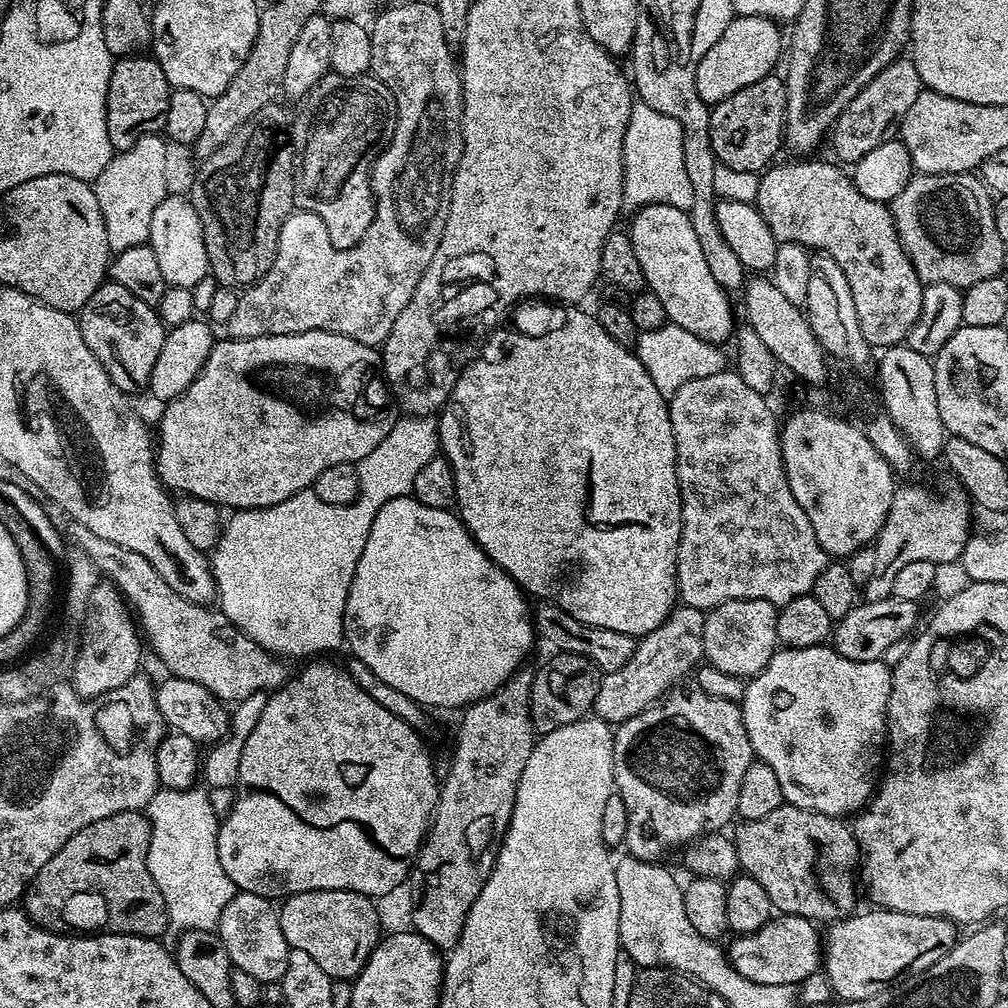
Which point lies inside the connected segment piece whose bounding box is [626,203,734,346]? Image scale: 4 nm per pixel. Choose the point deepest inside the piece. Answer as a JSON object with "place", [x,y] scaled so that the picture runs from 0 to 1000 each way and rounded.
{"place":[668,263]}

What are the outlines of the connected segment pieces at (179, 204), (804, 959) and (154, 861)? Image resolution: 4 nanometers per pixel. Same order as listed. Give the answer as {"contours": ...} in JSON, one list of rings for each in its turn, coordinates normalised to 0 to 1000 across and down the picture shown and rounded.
{"contours":[[[[168,192],[161,200],[157,200],[153,216],[149,216],[147,241],[151,243],[153,253],[157,255],[161,276],[165,276],[169,284],[190,287],[196,280],[200,280],[200,276],[207,274],[204,240],[200,236],[200,220],[186,193]]],[[[774,907],[752,923],[731,928],[730,934],[724,938],[721,938],[720,947],[728,962],[744,970],[744,974],[756,974],[756,978],[793,978],[800,970],[814,963],[815,960],[815,925],[810,921],[813,920],[807,914],[795,909]]],[[[198,780],[182,782],[181,784],[160,781],[153,788],[151,795],[147,797],[145,809],[151,817],[147,862],[157,883],[161,883],[161,891],[165,895],[165,903],[167,904],[168,918],[172,922],[184,925],[188,923],[211,924],[217,918],[220,903],[234,890],[236,882],[232,875],[228,875],[228,867],[224,867],[224,863],[220,863],[220,854],[216,852],[218,813],[212,801],[208,798],[206,786]]]]}

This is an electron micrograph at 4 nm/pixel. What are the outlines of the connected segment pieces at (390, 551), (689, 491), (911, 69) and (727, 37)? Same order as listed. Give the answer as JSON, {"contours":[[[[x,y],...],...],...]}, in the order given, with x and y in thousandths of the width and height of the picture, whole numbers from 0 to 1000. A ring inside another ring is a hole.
{"contours":[[[[396,492],[379,506],[371,514],[371,522],[367,522],[367,530],[363,534],[363,546],[359,546],[359,554],[355,554],[349,580],[345,586],[345,596],[341,606],[341,634],[343,643],[349,646],[352,654],[363,657],[363,661],[379,677],[387,677],[391,685],[399,685],[403,692],[411,692],[411,696],[420,698],[422,703],[429,702],[453,702],[459,703],[471,694],[477,694],[483,690],[489,690],[495,683],[500,682],[501,677],[506,674],[517,662],[516,659],[524,651],[530,636],[530,611],[526,606],[525,592],[519,583],[515,583],[501,567],[491,560],[483,550],[474,542],[474,538],[462,526],[462,522],[456,517],[451,507],[442,504],[432,504],[415,498],[412,492]]],[[[729,367],[704,371],[704,375],[688,375],[681,379],[681,383],[673,386],[663,397],[663,410],[671,439],[671,469],[677,494],[677,534],[673,542],[673,569],[671,570],[671,586],[676,600],[705,605],[716,601],[716,597],[756,593],[765,599],[777,601],[788,597],[788,593],[803,590],[812,569],[815,569],[815,565],[823,559],[823,553],[815,546],[812,534],[808,534],[808,522],[804,522],[804,514],[800,514],[800,506],[796,506],[796,502],[788,498],[788,490],[784,490],[784,478],[780,474],[778,455],[774,445],[775,422],[772,417],[770,421],[770,413],[760,398],[762,398],[760,393],[744,387]]],[[[890,58],[887,62],[883,62],[883,65],[875,68],[863,81],[859,81],[859,85],[855,85],[855,89],[851,89],[843,105],[835,109],[835,113],[826,123],[823,143],[825,139],[825,147],[830,155],[828,158],[834,164],[848,165],[855,156],[863,153],[863,149],[867,149],[867,145],[882,138],[884,131],[881,130],[884,127],[886,130],[892,124],[899,109],[907,102],[907,97],[911,97],[914,90],[913,74],[903,58]]],[[[730,16],[717,31],[712,42],[697,54],[688,73],[689,84],[696,101],[703,105],[715,103],[724,93],[732,93],[736,85],[752,81],[752,77],[767,74],[770,63],[776,60],[775,25],[759,16]]]]}

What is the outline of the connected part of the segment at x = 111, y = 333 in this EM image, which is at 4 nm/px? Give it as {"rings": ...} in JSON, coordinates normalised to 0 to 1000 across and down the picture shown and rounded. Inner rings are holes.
{"rings":[[[104,280],[79,305],[77,316],[85,343],[89,343],[109,379],[124,391],[142,390],[149,379],[149,371],[153,371],[153,359],[157,359],[165,332],[165,323],[159,318],[158,309],[141,300],[141,296],[133,296],[133,292],[122,284]]]}

